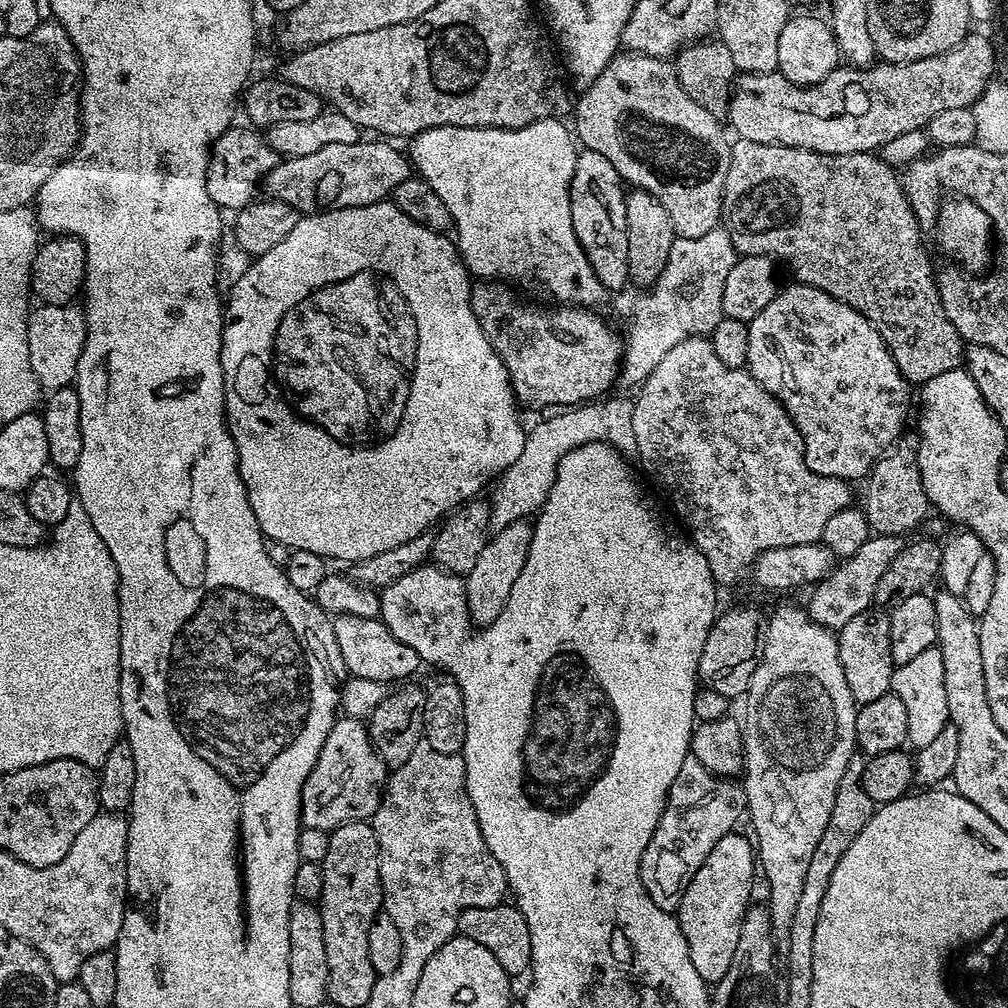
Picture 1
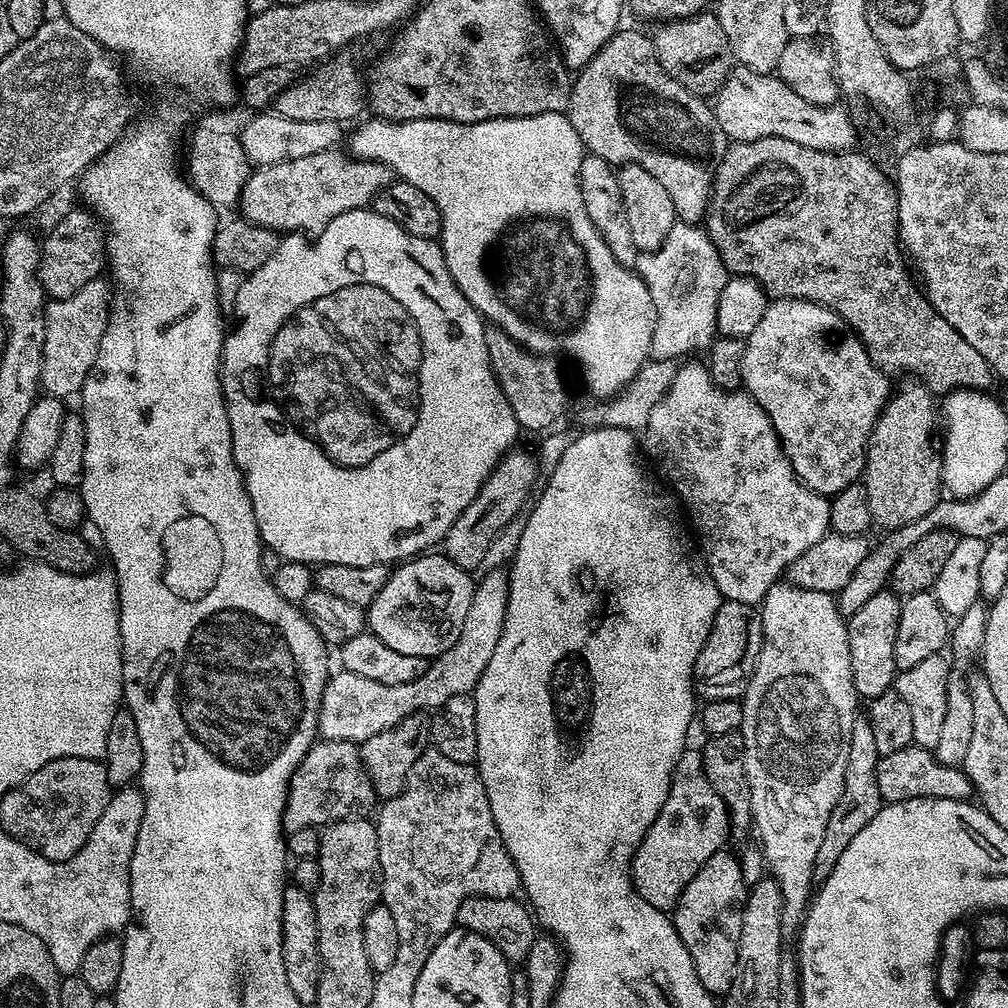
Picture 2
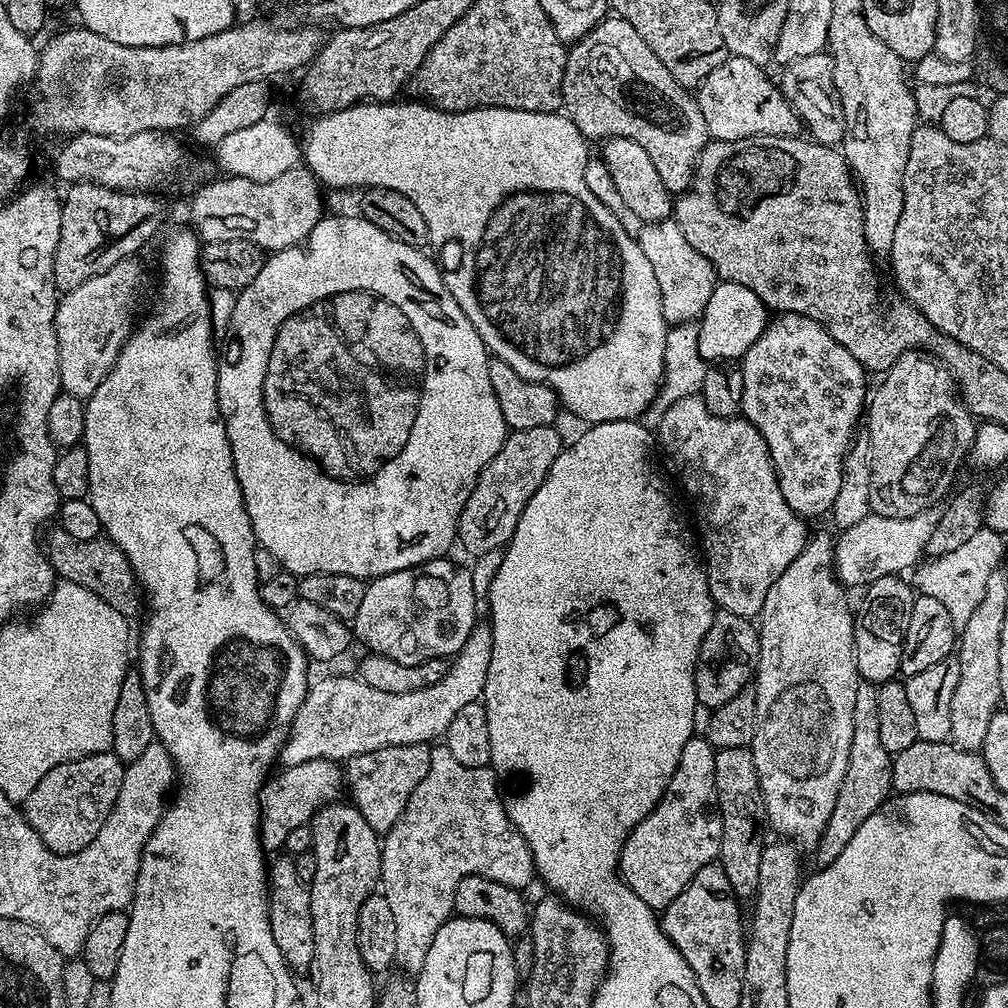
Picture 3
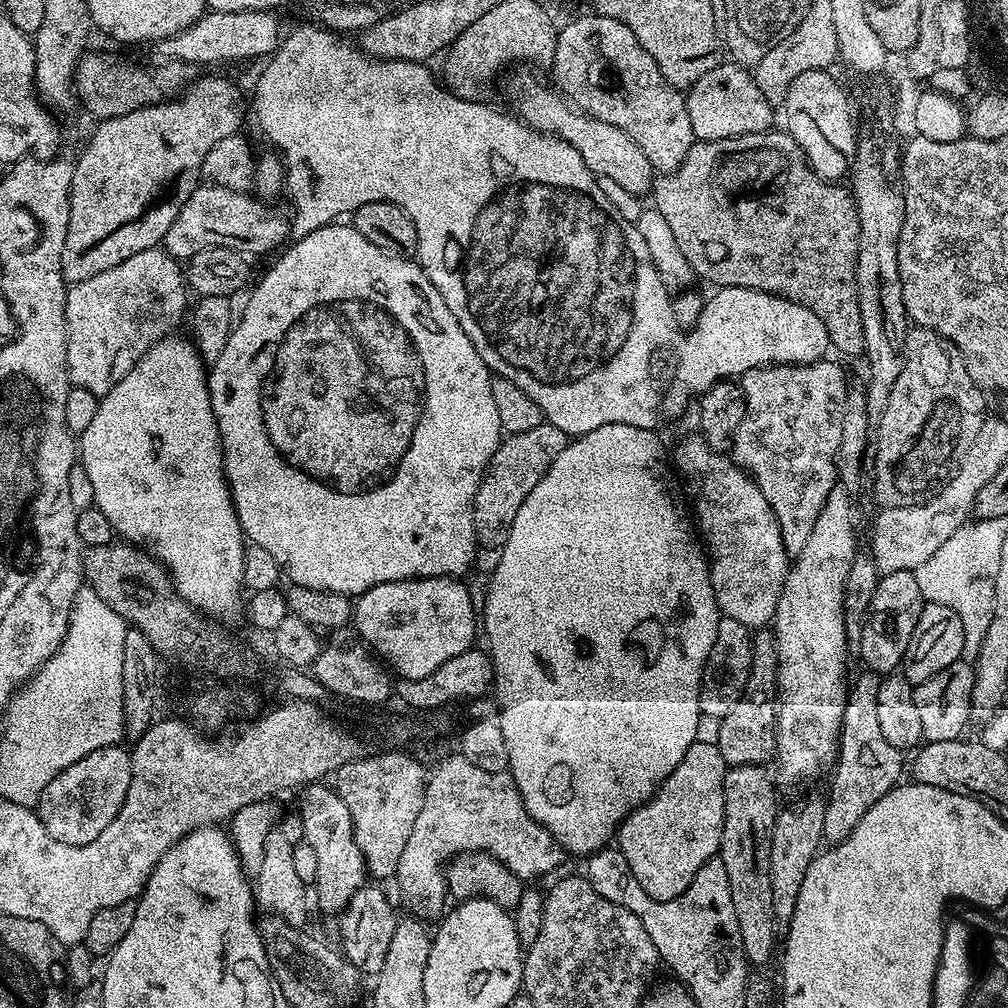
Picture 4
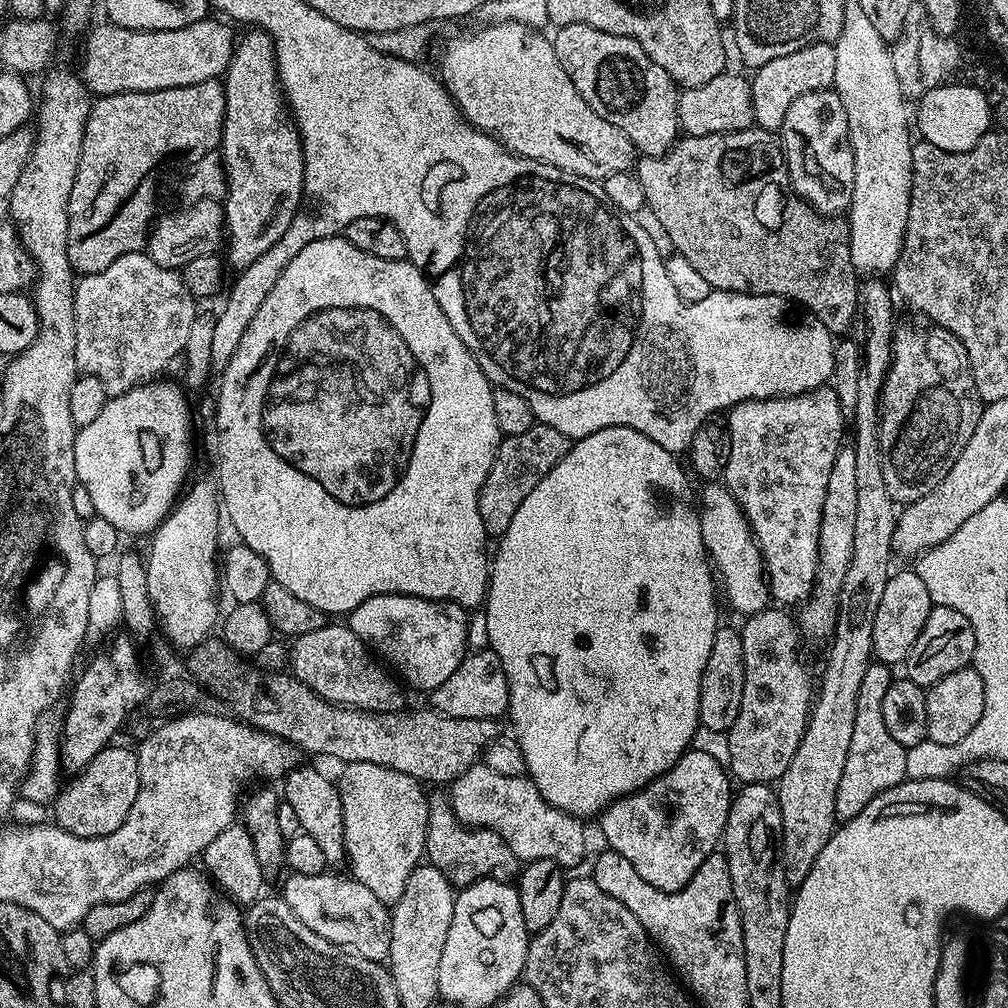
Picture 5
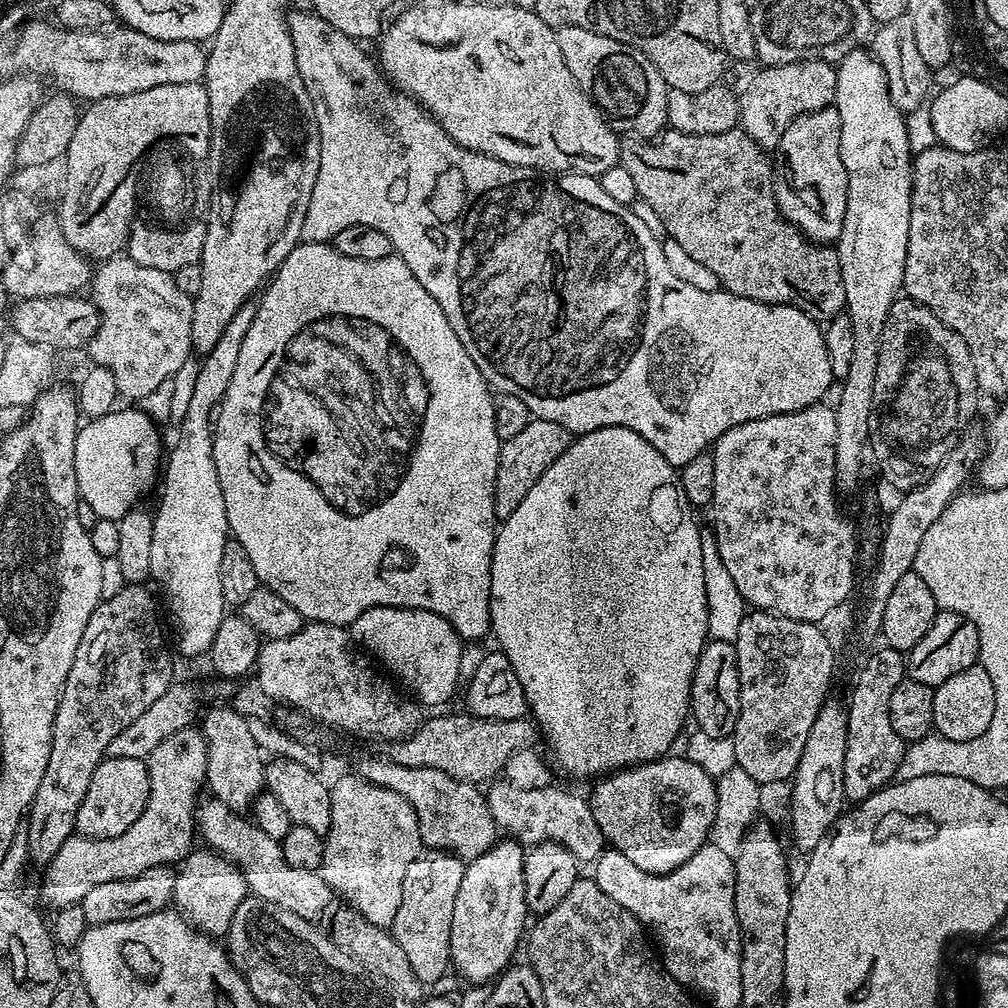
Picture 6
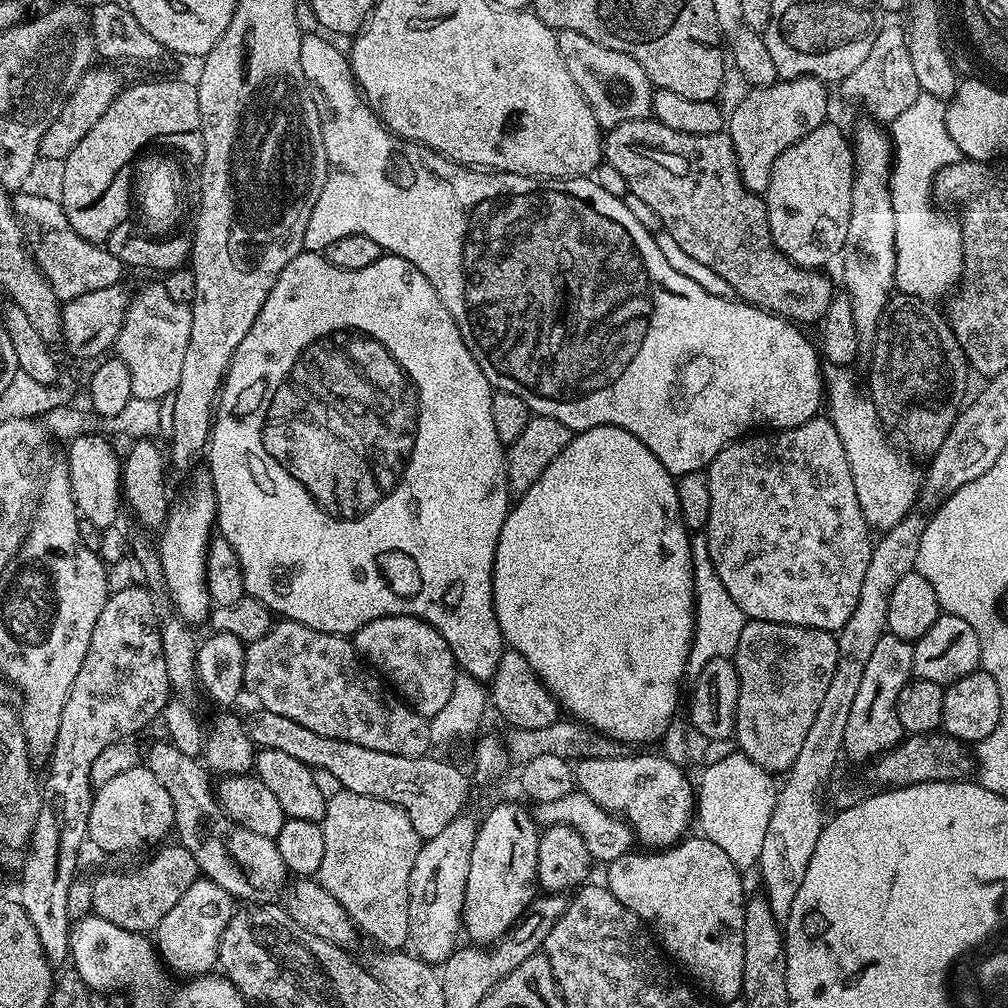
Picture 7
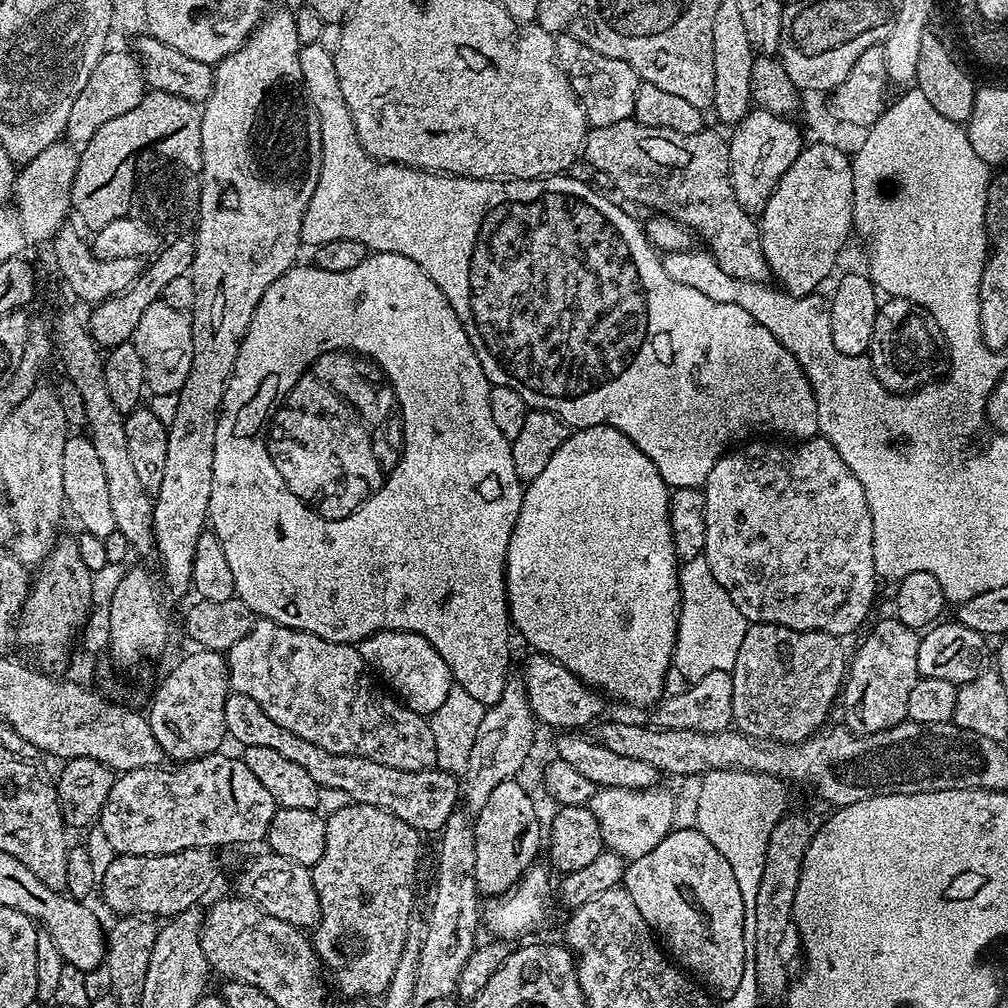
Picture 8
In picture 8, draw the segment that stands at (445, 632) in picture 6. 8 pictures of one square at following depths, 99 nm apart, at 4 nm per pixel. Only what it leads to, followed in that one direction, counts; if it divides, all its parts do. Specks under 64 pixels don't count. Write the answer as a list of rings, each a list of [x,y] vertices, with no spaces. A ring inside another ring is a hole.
[[[394,630],[375,632],[361,640],[358,647],[369,669],[377,673],[380,671],[384,675],[383,683],[407,708],[414,710],[414,714],[429,718],[446,701],[446,696],[454,685],[452,672],[446,662],[442,662],[442,654],[438,654],[438,650],[434,650],[434,646],[430,646],[422,634]]]

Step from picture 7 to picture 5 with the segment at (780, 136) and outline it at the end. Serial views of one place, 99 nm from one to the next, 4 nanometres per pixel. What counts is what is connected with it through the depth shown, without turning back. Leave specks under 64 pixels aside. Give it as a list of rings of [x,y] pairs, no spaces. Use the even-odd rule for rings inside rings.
[[[814,44],[794,50],[794,54],[782,54],[774,62],[766,62],[755,69],[751,77],[752,118],[755,127],[778,130],[784,121],[786,110],[794,103],[794,98],[810,94],[814,90],[832,88],[834,85],[834,54],[832,44]]]

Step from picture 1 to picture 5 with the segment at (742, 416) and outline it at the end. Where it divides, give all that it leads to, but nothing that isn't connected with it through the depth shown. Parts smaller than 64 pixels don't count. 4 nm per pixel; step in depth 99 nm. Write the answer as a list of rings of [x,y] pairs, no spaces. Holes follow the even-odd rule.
[[[708,482],[703,485],[704,493],[698,496],[698,515],[700,518],[700,529],[702,530],[702,542],[706,546],[708,555],[718,573],[719,587],[722,596],[728,599],[728,604],[736,612],[741,612],[741,617],[747,618],[762,609],[769,607],[770,593],[768,582],[764,571],[764,559],[760,557],[760,547],[756,545],[752,535],[752,528],[748,519],[744,517],[744,511],[738,506],[738,502],[729,494],[727,488],[720,482]]]

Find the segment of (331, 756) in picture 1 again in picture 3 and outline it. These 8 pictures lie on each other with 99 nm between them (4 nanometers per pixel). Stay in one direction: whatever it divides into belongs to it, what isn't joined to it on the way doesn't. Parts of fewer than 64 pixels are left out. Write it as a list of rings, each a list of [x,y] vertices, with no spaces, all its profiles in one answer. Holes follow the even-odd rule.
[[[334,760],[302,762],[293,768],[284,768],[281,773],[281,776],[273,775],[260,790],[260,842],[268,850],[272,850],[272,848],[283,849],[286,838],[290,838],[292,831],[298,830],[298,826],[303,824],[311,825],[312,817],[316,815],[316,812],[328,804],[337,803],[346,788],[341,765]]]

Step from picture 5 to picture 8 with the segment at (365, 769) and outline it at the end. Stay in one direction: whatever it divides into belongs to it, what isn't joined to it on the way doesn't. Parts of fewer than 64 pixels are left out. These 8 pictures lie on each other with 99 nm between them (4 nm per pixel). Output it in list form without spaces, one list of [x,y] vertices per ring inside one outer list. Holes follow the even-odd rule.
[[[349,802],[344,808],[331,813],[325,819],[324,825],[326,826],[326,850],[322,850],[322,858],[318,858],[316,865],[311,868],[312,877],[314,878],[314,890],[320,903],[320,922],[316,925],[310,936],[312,947],[315,948],[316,953],[320,956],[321,965],[327,971],[328,968],[332,971],[332,976],[336,979],[337,986],[346,995],[377,995],[376,997],[379,997],[388,991],[390,978],[394,978],[394,970],[398,970],[398,958],[402,958],[404,943],[410,935],[408,923],[412,920],[412,891],[416,888],[416,867],[420,864],[420,840],[422,840],[422,836],[415,828],[410,827],[406,822],[402,822],[402,818],[398,818],[378,806],[370,806],[369,804],[354,804]]]

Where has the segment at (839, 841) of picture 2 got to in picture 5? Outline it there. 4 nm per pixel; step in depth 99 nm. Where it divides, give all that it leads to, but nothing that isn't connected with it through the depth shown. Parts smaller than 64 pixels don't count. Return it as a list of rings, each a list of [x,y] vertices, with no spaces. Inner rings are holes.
[[[874,662],[866,670],[862,678],[862,686],[858,690],[858,710],[854,717],[854,734],[850,737],[850,750],[846,753],[846,766],[842,770],[842,782],[838,782],[838,790],[834,798],[837,821],[843,822],[862,814],[878,794],[904,783],[906,779],[906,754],[908,749],[894,742],[890,730],[886,730],[886,722],[882,722],[882,698],[886,698],[886,690],[890,690],[894,679],[893,669],[889,665]]]

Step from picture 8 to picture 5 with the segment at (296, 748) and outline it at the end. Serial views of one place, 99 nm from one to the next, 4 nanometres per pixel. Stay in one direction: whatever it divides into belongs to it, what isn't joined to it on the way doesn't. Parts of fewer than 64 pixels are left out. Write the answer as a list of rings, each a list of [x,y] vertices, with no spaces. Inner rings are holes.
[[[432,796],[428,801],[428,836],[424,840],[424,850],[426,853],[427,863],[433,864],[457,889],[462,889],[468,884],[473,884],[479,880],[494,879],[515,881],[520,875],[522,861],[516,857],[514,850],[506,846],[504,839],[494,830],[489,828],[474,828],[464,825],[460,819],[453,814],[451,803],[440,796]]]

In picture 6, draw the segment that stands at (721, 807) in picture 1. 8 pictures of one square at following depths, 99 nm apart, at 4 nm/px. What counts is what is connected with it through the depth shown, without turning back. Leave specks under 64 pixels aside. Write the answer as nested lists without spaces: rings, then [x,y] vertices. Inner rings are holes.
[[[669,754],[646,764],[636,764],[632,768],[607,773],[593,783],[596,785],[592,788],[592,796],[587,797],[594,822],[598,822],[598,830],[602,830],[605,841],[615,851],[626,854],[626,858],[630,858],[634,866],[659,876],[678,870],[682,862],[694,858],[696,851],[703,844],[709,843],[711,826],[718,808],[717,781],[684,754],[676,755]]]

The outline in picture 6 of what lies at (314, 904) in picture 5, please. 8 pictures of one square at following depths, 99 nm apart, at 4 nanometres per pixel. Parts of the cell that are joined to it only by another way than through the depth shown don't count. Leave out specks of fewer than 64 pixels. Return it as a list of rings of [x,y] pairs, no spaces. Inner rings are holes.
[[[201,799],[196,809],[199,839],[204,839],[211,851],[228,857],[240,869],[251,895],[266,902],[274,902],[274,906],[282,906],[282,910],[290,910],[290,914],[298,914],[298,918],[303,920],[319,921],[319,916],[332,904],[333,890],[319,872],[297,870],[290,866],[282,854],[280,841],[269,838],[251,819],[244,819],[248,818],[227,808],[221,800]]]

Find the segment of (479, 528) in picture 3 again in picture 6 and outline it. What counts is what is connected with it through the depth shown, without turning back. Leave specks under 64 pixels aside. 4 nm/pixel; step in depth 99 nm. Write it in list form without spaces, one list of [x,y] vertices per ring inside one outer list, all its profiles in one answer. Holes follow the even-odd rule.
[[[533,418],[519,434],[514,434],[514,438],[503,441],[500,445],[500,457],[498,458],[498,474],[494,482],[494,510],[497,521],[507,520],[514,510],[530,494],[530,489],[534,487],[534,482],[550,470],[552,463],[572,445],[573,433],[566,430],[566,426],[558,426],[558,422],[550,422]]]

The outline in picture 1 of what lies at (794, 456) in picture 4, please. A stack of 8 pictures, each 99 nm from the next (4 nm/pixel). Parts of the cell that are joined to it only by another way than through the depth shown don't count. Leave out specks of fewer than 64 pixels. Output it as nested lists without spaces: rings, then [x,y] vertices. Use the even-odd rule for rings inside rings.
[[[795,282],[789,283],[789,285],[789,288],[781,287],[777,291],[776,297],[772,299],[770,306],[766,306],[766,310],[762,310],[762,314],[758,314],[752,320],[747,321],[750,346],[748,347],[748,363],[746,367],[752,373],[752,377],[774,399],[779,400],[780,405],[790,414],[790,418],[804,443],[806,466],[810,466],[812,472],[819,476],[833,476],[839,480],[849,482],[863,481],[868,473],[872,471],[873,464],[899,441],[896,439],[899,438],[900,431],[903,430],[904,423],[908,420],[908,403],[911,400],[913,403],[914,400],[913,393],[912,396],[908,393],[910,385],[907,378],[902,374],[900,367],[894,362],[886,342],[882,342],[882,334],[878,334],[876,327],[861,312],[854,310],[854,306],[850,306],[846,302],[826,294],[826,290],[818,290],[814,286],[806,286]]]

